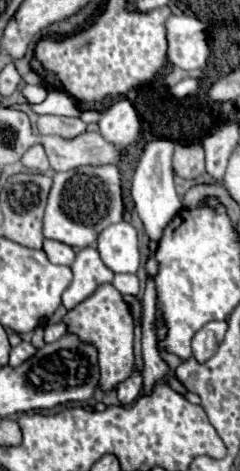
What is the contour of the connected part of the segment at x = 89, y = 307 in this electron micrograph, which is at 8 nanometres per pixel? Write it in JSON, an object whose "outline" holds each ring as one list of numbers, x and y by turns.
{"outline":[[104,284,100,286,90,298,86,298,82,304,78,304,74,310,70,310,64,318,68,324,68,332,78,334,84,342,92,342,98,348,100,354,100,388,110,390,116,384,124,382,128,374,132,374,134,366,134,320,130,316,128,304,122,300,122,294,112,286]]}

